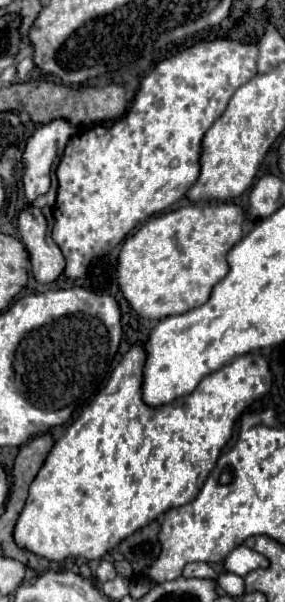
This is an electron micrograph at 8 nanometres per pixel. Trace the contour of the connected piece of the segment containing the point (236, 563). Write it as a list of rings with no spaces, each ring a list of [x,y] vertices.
[[[239,545],[235,547],[227,557],[225,557],[225,563],[223,563],[223,571],[229,571],[229,573],[235,573],[239,577],[245,577],[249,571],[255,571],[255,569],[267,569],[269,567],[269,559],[259,555],[257,551],[253,549],[247,549],[245,545]]]

